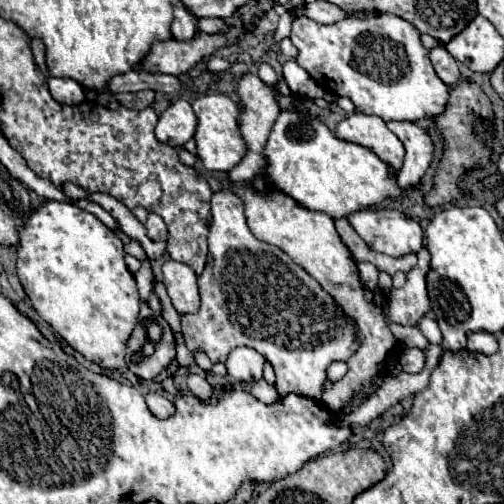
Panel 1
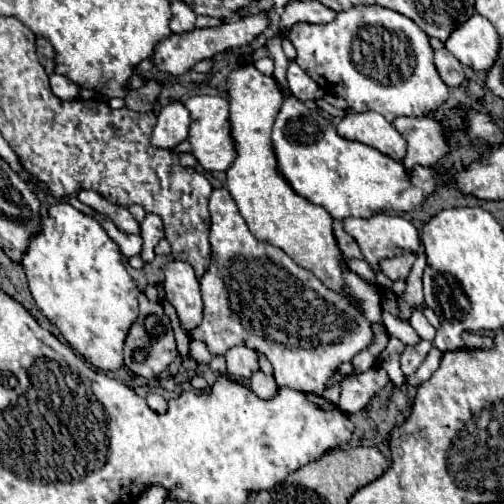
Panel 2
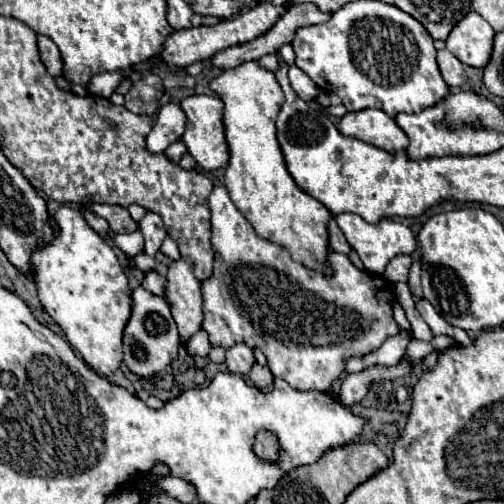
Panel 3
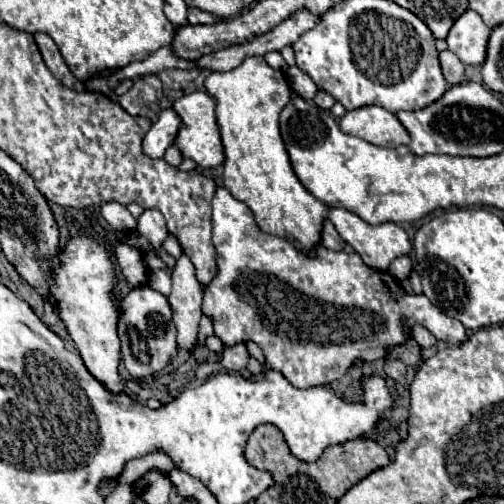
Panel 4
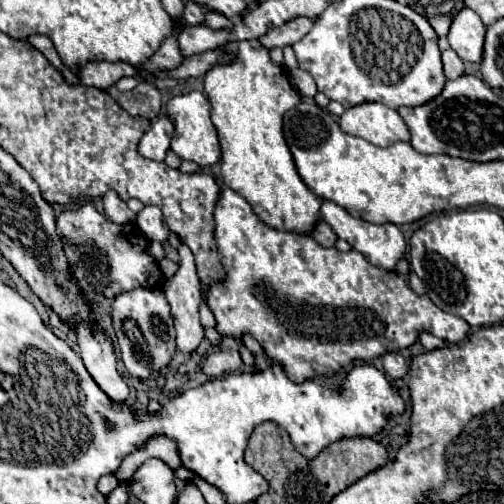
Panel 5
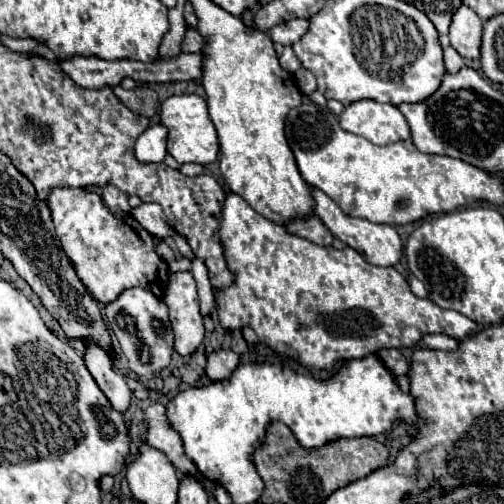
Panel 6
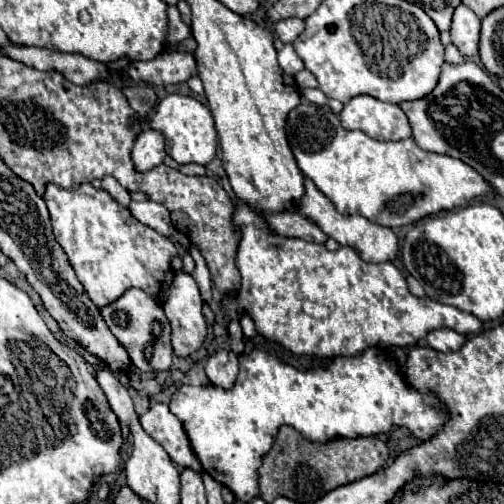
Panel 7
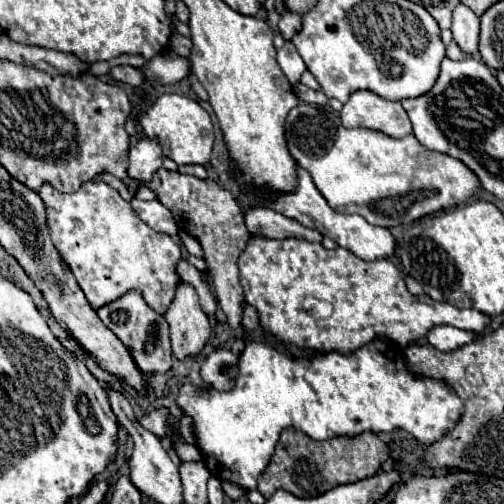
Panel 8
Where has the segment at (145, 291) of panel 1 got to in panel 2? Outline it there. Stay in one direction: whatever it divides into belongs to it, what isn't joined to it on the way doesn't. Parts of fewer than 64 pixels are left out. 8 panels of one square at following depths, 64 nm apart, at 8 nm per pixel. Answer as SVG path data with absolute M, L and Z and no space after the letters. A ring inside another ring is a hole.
M146 214L142 226L142 238L144 238L144 250L142 250L142 260L148 264L154 260L154 246L164 238L164 224L162 218L156 214Z

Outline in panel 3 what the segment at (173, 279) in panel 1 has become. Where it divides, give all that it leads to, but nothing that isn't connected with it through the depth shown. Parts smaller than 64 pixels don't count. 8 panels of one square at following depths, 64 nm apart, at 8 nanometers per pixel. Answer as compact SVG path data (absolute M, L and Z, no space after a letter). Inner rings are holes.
M176 260L168 266L164 298L170 304L180 338L188 342L202 324L202 296L200 282L186 260Z

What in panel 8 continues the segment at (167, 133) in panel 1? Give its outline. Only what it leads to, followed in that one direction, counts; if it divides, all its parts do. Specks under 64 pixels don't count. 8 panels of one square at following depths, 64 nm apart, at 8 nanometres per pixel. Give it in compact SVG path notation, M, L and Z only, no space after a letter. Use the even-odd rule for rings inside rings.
M142 136L132 148L130 148L130 166L128 174L136 180L150 180L152 174L162 166L162 148L156 138Z

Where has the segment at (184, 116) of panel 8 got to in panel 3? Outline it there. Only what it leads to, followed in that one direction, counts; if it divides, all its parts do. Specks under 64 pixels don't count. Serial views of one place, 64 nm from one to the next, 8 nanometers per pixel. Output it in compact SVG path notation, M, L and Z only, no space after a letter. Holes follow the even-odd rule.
M194 94L188 96L180 102L182 110L188 116L188 124L186 124L186 132L182 136L184 144L188 146L188 152L196 158L196 162L204 168L204 170L218 170L218 168L226 168L228 160L230 160L230 152L228 152L228 144L226 144L226 134L224 134L224 122L222 122L222 110L224 110L224 102L218 96L206 96L206 94Z

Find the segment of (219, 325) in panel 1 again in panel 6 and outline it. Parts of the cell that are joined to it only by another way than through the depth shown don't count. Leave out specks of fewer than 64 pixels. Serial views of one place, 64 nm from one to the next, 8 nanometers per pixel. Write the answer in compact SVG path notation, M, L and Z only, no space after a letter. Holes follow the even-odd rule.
M230 192L222 204L220 242L226 264L234 274L234 282L228 288L214 292L220 326L224 330L250 326L260 342L264 342L270 350L298 360L306 368L332 370L336 362L366 358L382 348L412 348L424 334L446 334L462 340L464 336L476 332L476 324L466 316L460 316L460 312L442 310L432 300L414 296L406 278L394 268L372 266L354 248L336 250L332 246L318 246L302 236L290 234L284 226L278 226L254 212L234 192Z

